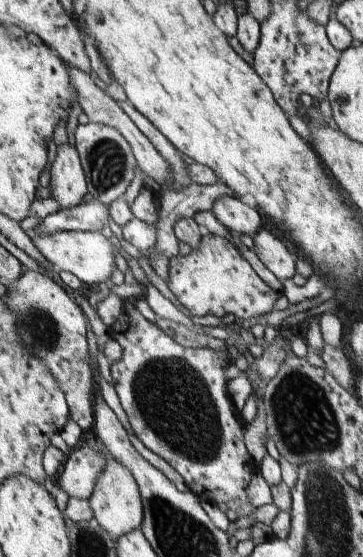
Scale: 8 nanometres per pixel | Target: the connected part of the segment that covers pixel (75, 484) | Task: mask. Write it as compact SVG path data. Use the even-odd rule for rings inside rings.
M83 444L66 457L62 469L59 470L59 486L70 497L88 499L105 465L104 453L97 453Z

